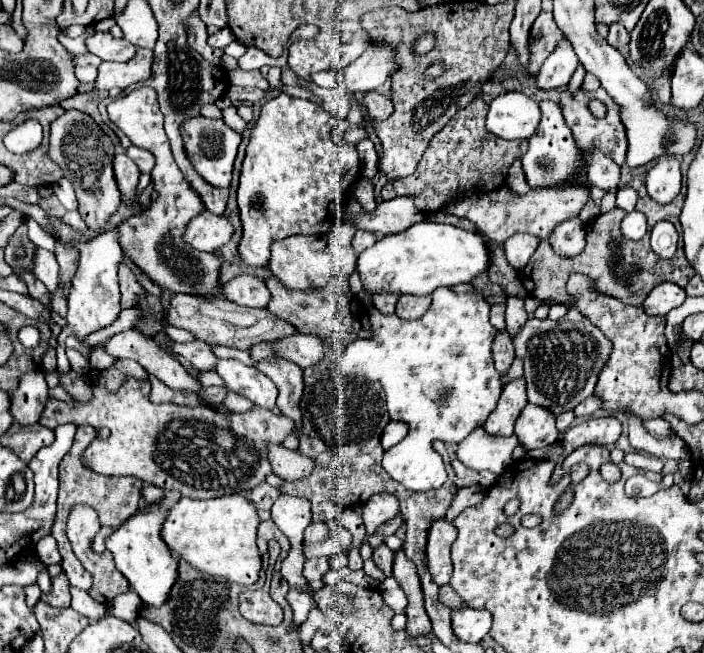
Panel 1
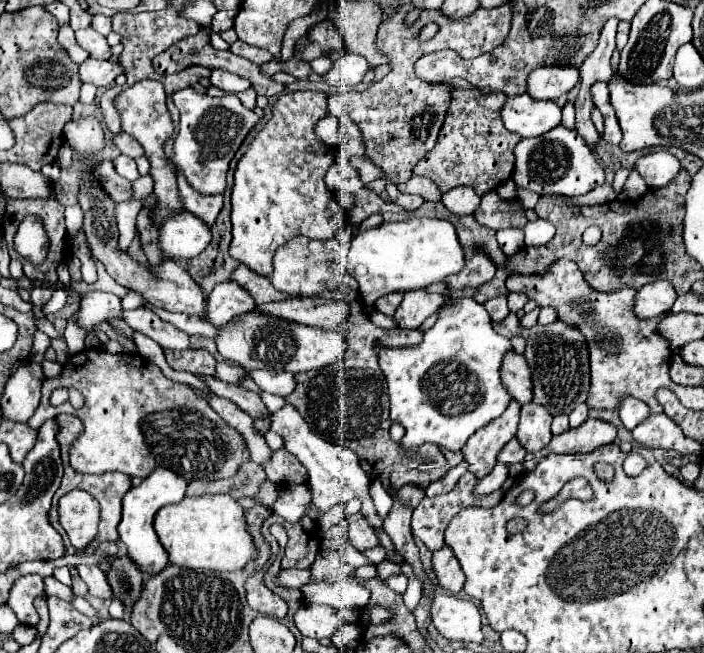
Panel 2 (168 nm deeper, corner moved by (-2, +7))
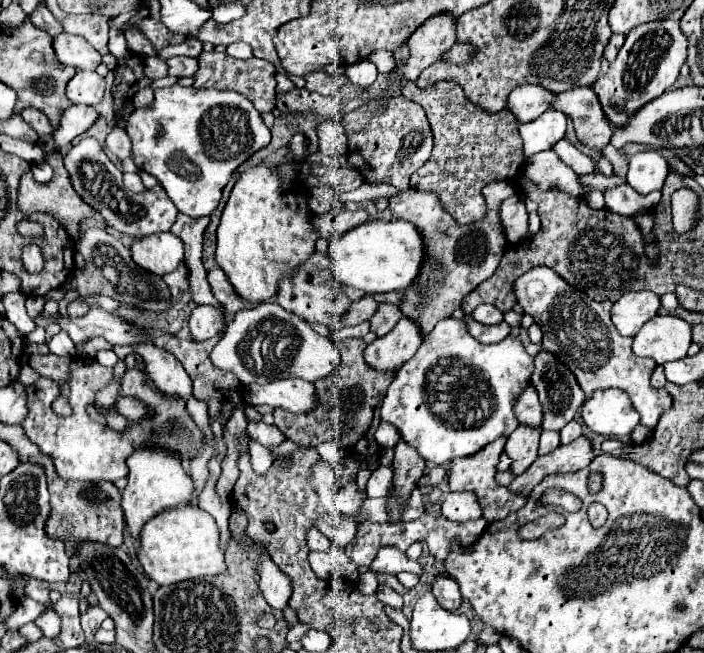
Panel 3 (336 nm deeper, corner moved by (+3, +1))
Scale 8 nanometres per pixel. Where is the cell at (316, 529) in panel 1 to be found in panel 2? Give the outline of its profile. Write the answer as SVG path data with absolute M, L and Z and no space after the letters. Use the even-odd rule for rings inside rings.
M287 404L285 408L281 408L279 412L273 414L271 430L277 432L285 440L285 448L291 454L295 454L299 458L299 462L309 470L309 488L313 490L313 508L319 514L325 514L331 506L341 504L343 500L351 500L351 498L361 498L361 502L371 500L369 498L369 478L365 476L363 468L359 466L355 452L351 452L349 448L339 448L339 446L329 444L323 438L315 436L293 404Z

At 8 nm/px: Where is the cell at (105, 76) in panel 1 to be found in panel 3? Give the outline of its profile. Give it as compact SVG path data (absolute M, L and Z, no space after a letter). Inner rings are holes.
M78 70L66 86L66 96L72 104L96 106L104 94L104 78L96 72Z

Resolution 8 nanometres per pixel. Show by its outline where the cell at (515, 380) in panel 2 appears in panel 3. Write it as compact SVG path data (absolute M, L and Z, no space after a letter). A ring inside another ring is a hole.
M528 386L522 398L518 398L518 402L514 404L514 412L518 414L520 424L530 428L542 428L542 404L532 386Z

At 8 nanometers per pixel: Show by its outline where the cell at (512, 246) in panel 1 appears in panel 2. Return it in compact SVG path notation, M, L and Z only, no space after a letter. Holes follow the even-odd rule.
M539 218L535 222L527 222L523 232L525 232L525 246L537 246L549 242L551 236L555 236L555 226Z

